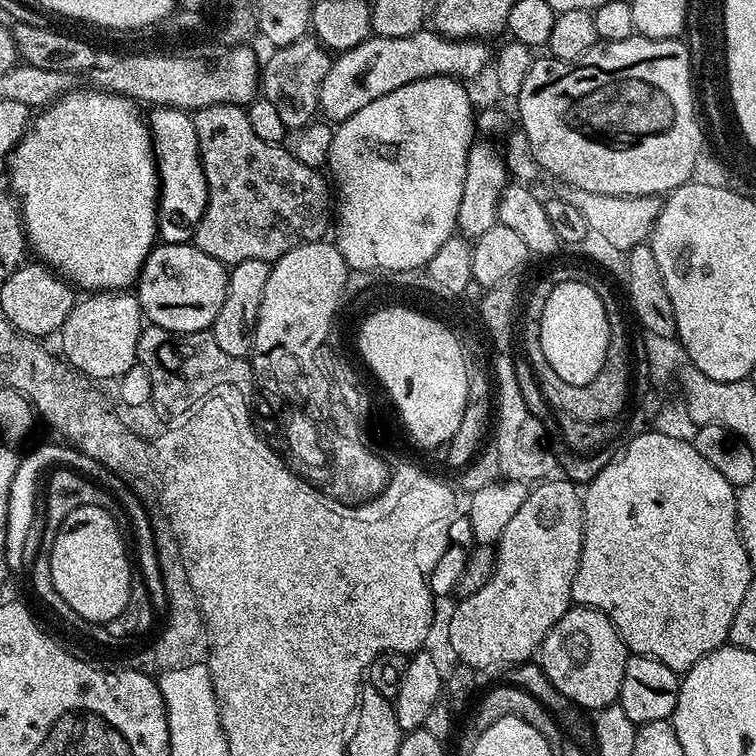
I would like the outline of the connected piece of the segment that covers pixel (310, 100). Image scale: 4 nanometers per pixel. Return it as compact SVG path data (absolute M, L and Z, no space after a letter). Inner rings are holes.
M309 34L298 38L298 42L290 42L290 46L282 46L271 53L273 56L262 64L262 96L274 102L282 122L290 130L299 130L313 123L320 106L320 87L330 70L333 57L327 48Z

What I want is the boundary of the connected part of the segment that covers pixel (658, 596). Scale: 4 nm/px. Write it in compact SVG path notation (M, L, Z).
M653 430L633 435L629 440L624 453L617 460L609 459L604 469L586 485L586 491L583 493L584 541L578 574L572 587L572 598L577 605L606 614L606 618L610 618L629 653L652 656L658 662L670 666L670 670L683 674L690 671L706 654L710 654L716 648L725 647L730 626L734 622L734 614L738 614L738 606L742 606L742 597L754 578L754 566L742 546L740 531L736 525L737 489L730 482L726 482L726 478L722 478L722 474L718 474L718 470L714 470L714 466L710 466L710 462L706 462L702 454L698 454L691 439L683 440L680 436Z

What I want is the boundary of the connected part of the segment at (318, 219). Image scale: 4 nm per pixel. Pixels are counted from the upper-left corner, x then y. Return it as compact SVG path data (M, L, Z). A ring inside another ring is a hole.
M215 104L214 106L206 106L205 108L200 108L197 112L191 113L191 117L194 122L194 130L198 134L200 161L204 167L206 182L208 183L206 210L202 214L202 222L198 222L194 237L195 246L198 250L202 250L202 254L210 254L210 258L218 258L218 262L229 266L238 262L246 262L250 258L262 258L263 260L274 262L279 256L294 250L298 246L315 244L325 239L324 231L327 228L329 231L330 228L330 184L327 179L324 181L320 177L321 173L317 169L306 166L306 162L298 162L298 158L287 147L262 142L262 138L258 138L258 134L254 134L247 111L241 105Z

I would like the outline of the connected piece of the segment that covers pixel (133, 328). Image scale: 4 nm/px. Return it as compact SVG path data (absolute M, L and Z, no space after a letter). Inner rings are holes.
M128 290L93 292L85 297L77 299L58 333L64 347L63 359L93 382L119 381L138 362L138 338L146 326L146 317L135 295Z

